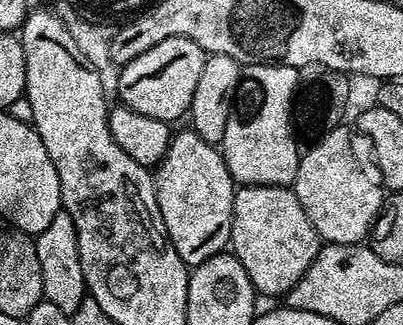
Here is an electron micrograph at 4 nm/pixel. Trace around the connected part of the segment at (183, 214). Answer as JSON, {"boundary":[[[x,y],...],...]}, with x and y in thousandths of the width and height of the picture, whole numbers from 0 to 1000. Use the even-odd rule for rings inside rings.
{"boundary":[[[437,403],[419,437],[419,462],[409,462],[404,495],[382,520],[380,551],[400,683],[409,683],[409,708],[439,782],[467,818],[509,806],[509,794],[529,794],[529,782],[571,754],[588,569],[536,446],[509,437],[509,425],[486,406]]]}

